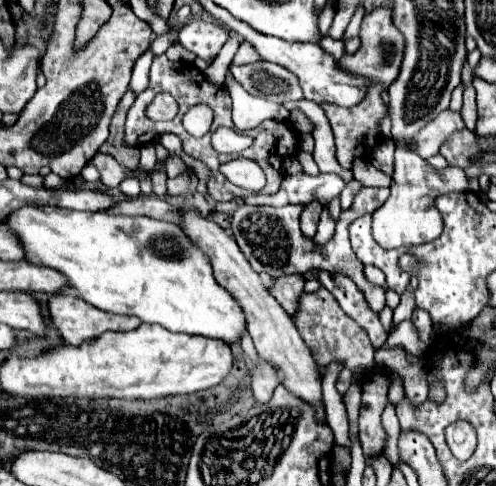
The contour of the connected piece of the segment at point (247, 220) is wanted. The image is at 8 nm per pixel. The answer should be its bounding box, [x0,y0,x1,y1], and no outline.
[232,188,390,314]

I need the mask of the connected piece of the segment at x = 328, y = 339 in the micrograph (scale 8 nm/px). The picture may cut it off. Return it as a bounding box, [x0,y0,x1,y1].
[292,288,376,374]

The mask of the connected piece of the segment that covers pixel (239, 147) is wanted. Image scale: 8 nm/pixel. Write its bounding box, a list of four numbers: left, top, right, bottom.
[212,128,254,154]

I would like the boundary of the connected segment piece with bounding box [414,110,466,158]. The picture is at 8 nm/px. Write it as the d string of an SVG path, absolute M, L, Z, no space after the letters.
M444 110L418 132L418 136L414 138L416 152L422 158L430 158L430 156L438 154L444 140L448 140L456 132L462 132L464 128L466 128L466 124L464 124L464 118L460 112Z

